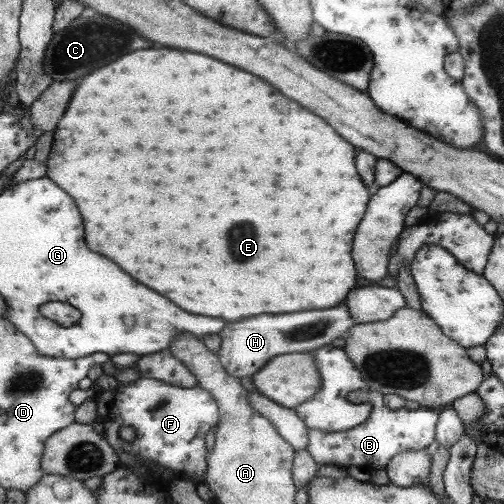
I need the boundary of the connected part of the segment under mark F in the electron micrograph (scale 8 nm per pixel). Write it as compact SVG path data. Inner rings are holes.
M102 375L96 382L98 382L94 400L98 412L96 424L102 424L102 430L105 430L104 438L114 451L128 452L134 458L168 468L168 470L175 472L174 478L188 478L192 481L194 478L198 478L200 483L205 480L207 448L204 444L204 438L210 428L215 426L218 429L220 424L219 403L216 402L210 391L202 386L194 386L194 388L172 386L170 383L152 378L138 378L134 382L122 383L116 377ZM124 426L130 426L134 429L136 439L132 442L127 442L120 436L119 431Z

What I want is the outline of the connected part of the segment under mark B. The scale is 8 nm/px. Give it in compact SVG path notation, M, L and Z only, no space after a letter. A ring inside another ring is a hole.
M356 390L350 394L352 403L371 403L371 416L362 425L344 432L325 432L324 430L309 430L307 451L321 465L336 465L337 467L360 466L364 469L385 468L391 458L404 451L426 449L435 442L439 414L434 409L406 407L392 410L380 391Z

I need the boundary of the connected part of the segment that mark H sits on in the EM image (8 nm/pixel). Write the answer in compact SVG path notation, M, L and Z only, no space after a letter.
M346 306L332 310L306 310L296 314L262 314L256 318L230 322L219 333L219 362L231 376L240 379L252 377L264 369L272 358L280 354L311 352L332 343L336 338L344 338L352 326L355 326L355 320L351 318Z

